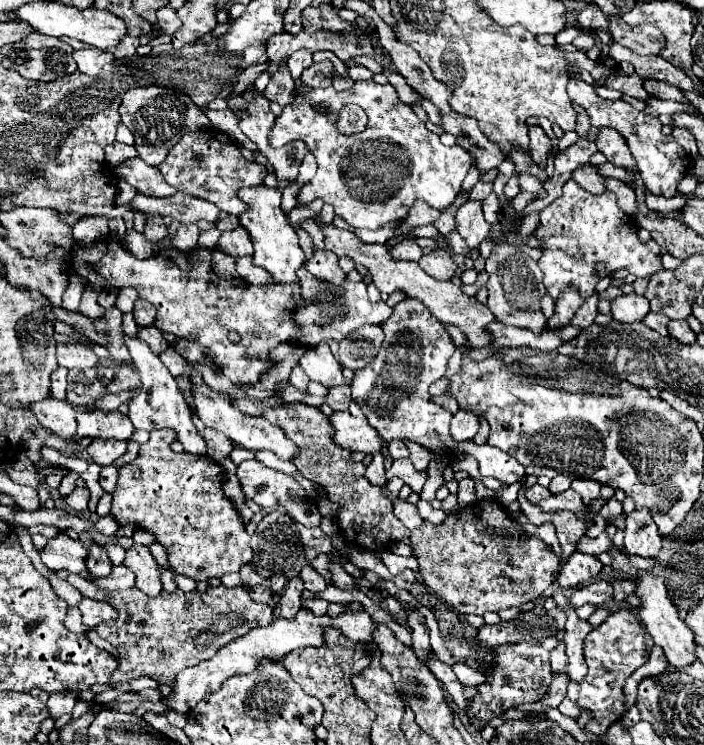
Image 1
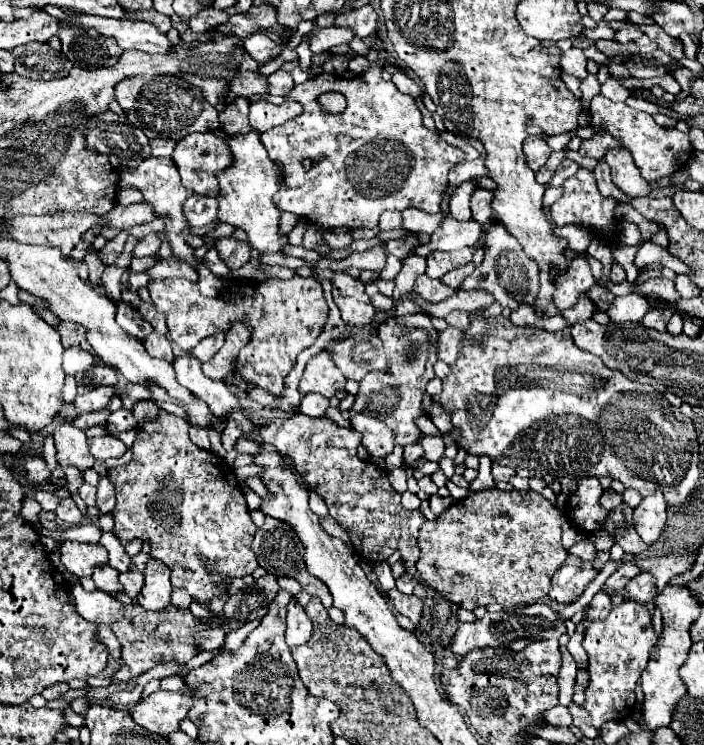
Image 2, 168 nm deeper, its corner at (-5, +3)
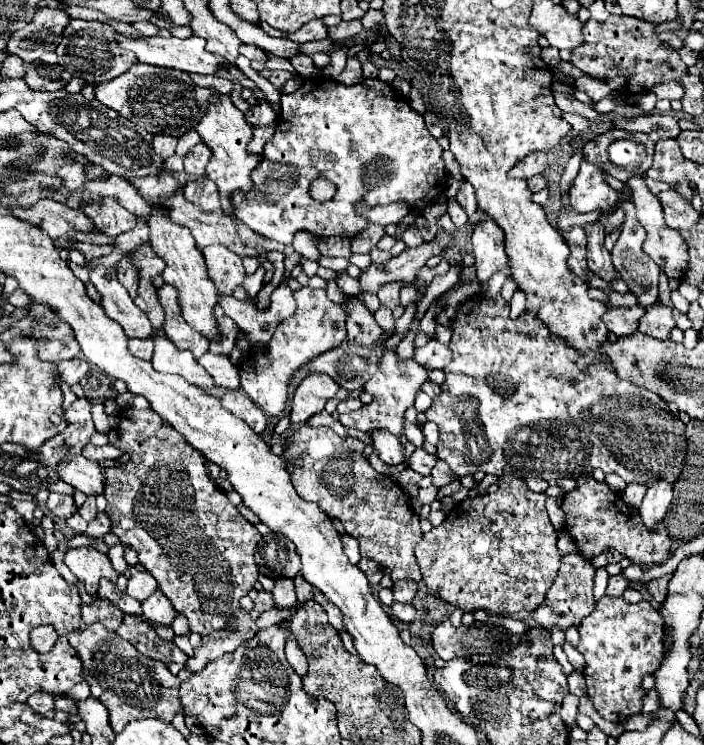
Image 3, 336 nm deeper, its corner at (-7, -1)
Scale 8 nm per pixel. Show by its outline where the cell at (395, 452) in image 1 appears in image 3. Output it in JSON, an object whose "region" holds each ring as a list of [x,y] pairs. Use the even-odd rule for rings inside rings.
{"region":[[[416,449],[410,455],[410,459],[408,459],[408,467],[414,469],[416,473],[420,473],[420,475],[430,475],[430,471],[432,471],[434,465],[436,465],[436,457],[430,455],[430,453],[426,453],[424,449]]]}

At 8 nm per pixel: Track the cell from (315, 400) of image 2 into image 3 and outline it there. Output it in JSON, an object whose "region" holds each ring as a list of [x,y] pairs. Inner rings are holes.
{"region":[[[322,410],[318,415],[314,415],[314,417],[310,417],[308,425],[313,427],[328,426],[340,437],[347,436],[346,428],[331,415],[328,415],[328,412],[325,410]]]}

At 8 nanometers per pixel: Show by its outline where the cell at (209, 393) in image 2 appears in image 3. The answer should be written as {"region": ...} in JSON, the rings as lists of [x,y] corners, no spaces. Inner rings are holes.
{"region":[[[154,333],[152,341],[154,341],[154,353],[152,353],[150,361],[156,367],[156,371],[176,373],[204,391],[214,389],[214,379],[204,371],[204,367],[198,365],[198,361],[192,357],[190,351],[180,351],[162,333]]]}

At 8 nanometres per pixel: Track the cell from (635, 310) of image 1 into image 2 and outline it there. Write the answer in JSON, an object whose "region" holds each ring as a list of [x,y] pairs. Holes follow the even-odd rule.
{"region":[[[630,293],[624,297],[616,297],[608,307],[608,317],[614,323],[628,323],[628,321],[642,321],[642,317],[648,313],[650,303],[646,297],[638,293]]]}

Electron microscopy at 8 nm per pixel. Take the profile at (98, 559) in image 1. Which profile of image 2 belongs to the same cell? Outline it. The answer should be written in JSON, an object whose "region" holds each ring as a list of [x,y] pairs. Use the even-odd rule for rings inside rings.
{"region":[[[108,563],[106,565],[102,565],[102,567],[94,567],[94,573],[92,573],[92,579],[94,579],[94,583],[98,585],[98,579],[100,579],[100,589],[104,589],[104,591],[120,591],[118,587],[118,571],[116,569],[112,569]]]}

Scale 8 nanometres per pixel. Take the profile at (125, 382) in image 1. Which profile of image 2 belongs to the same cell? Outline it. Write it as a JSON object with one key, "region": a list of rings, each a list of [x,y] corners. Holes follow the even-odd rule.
{"region":[[[102,385],[102,387],[96,387],[84,395],[78,395],[74,399],[74,405],[78,407],[80,413],[84,411],[100,411],[104,407],[108,407],[108,403],[112,401],[112,397],[116,395],[116,387],[108,387],[108,385]]]}

